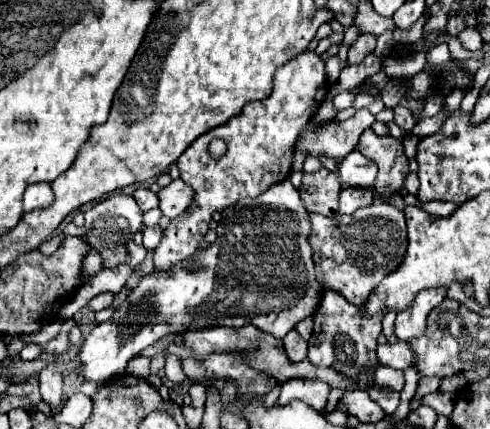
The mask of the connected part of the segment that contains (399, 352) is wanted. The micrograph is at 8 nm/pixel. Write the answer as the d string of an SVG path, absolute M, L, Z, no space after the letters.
M394 343L394 345L378 345L378 361L392 369L406 369L416 365L416 357L412 355L408 343Z

